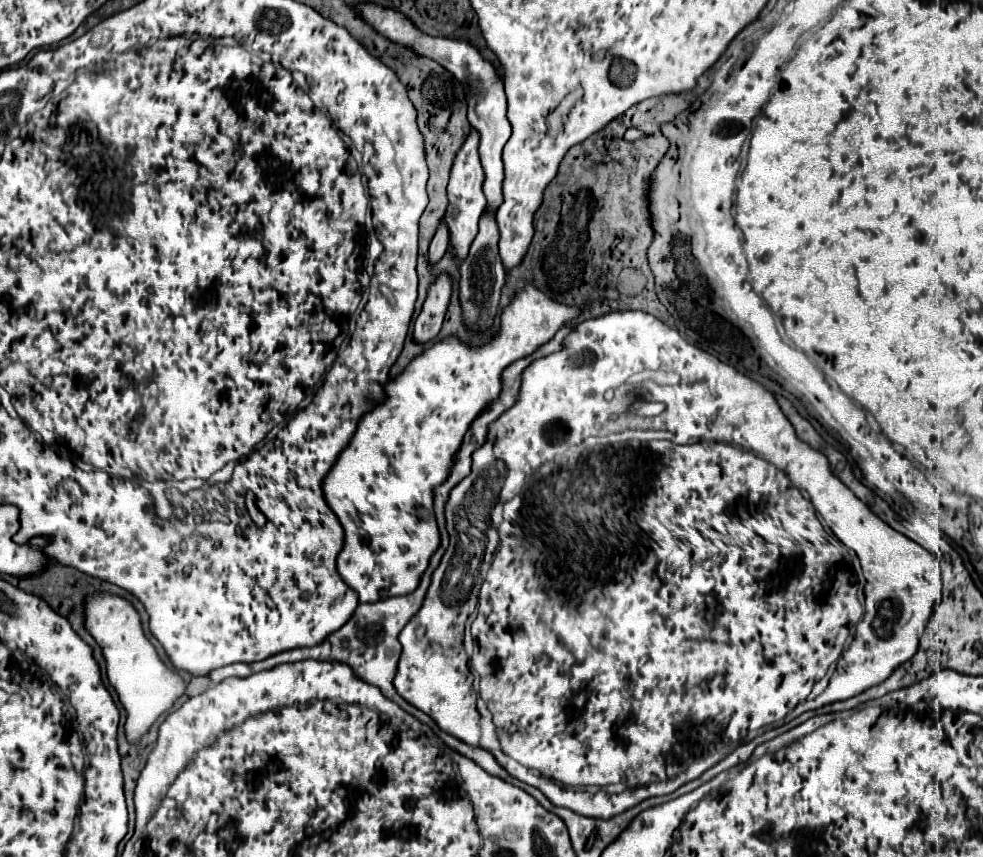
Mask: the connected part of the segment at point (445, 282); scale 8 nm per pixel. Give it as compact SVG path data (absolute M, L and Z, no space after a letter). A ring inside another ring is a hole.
M446 274L438 276L428 292L424 308L414 324L414 338L420 344L434 340L442 328L442 320L450 302L450 278Z

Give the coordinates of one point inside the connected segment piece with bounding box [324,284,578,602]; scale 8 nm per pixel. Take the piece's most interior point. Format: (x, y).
(375, 489)

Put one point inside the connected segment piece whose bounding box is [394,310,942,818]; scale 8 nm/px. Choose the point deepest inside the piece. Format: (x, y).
(647, 645)

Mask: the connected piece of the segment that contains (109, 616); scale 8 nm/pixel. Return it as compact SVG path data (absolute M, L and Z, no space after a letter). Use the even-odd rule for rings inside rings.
M94 592L84 600L84 628L102 648L108 682L114 686L126 710L126 738L128 742L140 742L158 716L170 710L174 702L186 692L186 684L174 668L168 668L160 660L156 648L144 634L140 614L132 602L110 592Z

